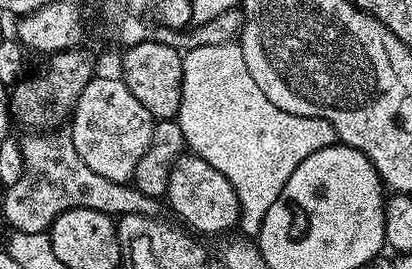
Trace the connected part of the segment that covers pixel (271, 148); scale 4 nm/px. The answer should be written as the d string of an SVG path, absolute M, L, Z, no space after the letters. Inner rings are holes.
M237 41L197 46L182 54L182 91L176 121L187 147L208 160L208 164L232 184L238 201L240 230L246 236L257 236L264 216L268 216L268 208L276 204L276 196L280 196L284 184L288 184L288 176L300 168L303 160L312 152L320 152L320 148L328 148L336 142L334 126L328 120L284 112L256 88L256 80L252 80L252 72L248 72L248 64L244 64L244 52Z

